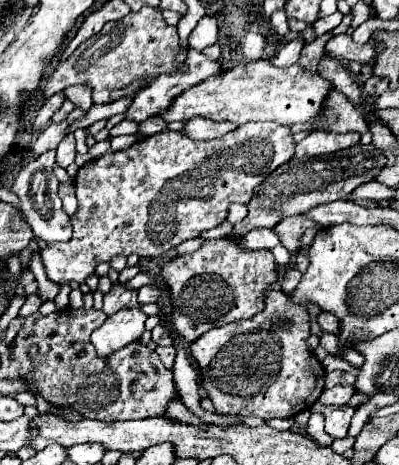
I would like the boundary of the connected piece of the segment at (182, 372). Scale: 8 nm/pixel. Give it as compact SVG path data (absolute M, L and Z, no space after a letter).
M176 345L176 361L174 361L174 383L178 387L178 393L180 393L180 399L182 403L194 413L198 415L202 421L212 421L212 423L218 423L218 425L234 425L234 423L240 423L244 417L240 415L222 415L222 413L208 413L200 407L200 395L194 395L194 389L198 389L198 375L196 375L196 369L186 353L184 347Z

